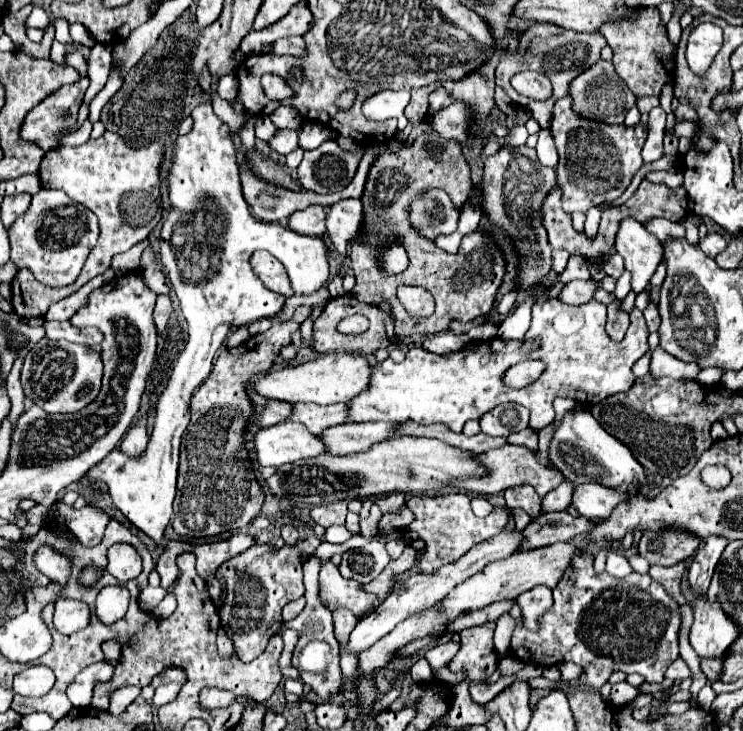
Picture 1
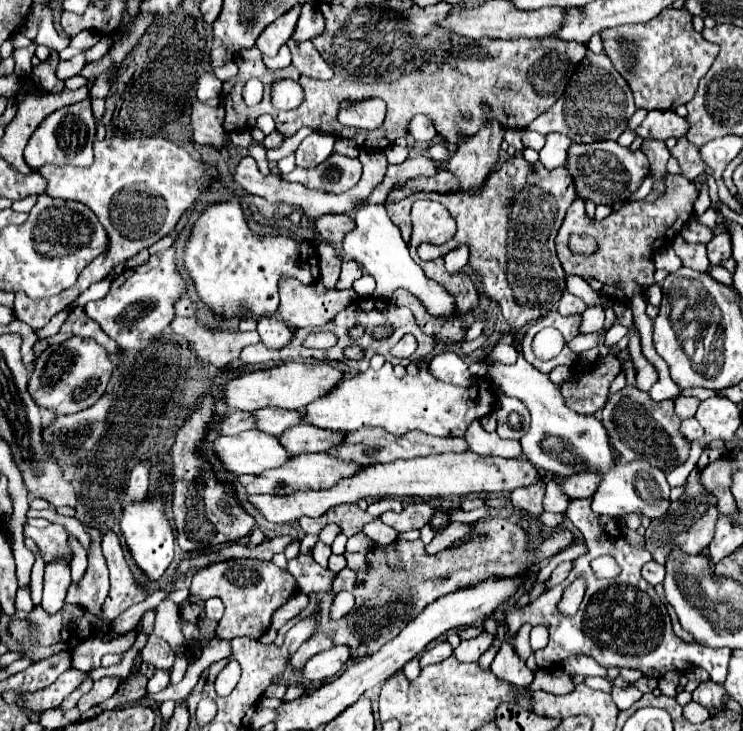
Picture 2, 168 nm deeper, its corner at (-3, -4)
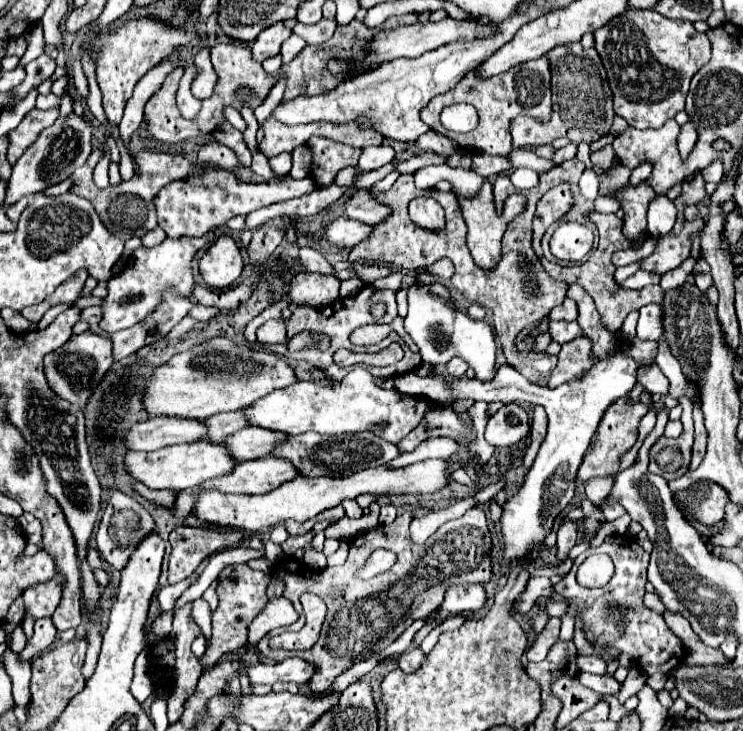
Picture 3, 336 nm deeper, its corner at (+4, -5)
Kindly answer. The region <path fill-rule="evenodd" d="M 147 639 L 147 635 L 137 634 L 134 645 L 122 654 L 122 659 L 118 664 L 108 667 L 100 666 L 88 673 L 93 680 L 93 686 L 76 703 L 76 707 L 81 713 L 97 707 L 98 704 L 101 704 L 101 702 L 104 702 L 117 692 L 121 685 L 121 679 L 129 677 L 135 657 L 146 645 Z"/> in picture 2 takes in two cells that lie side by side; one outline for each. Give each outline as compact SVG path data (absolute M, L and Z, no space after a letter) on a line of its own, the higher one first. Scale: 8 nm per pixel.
M141 633L137 634L134 645L122 654L122 659L118 664L108 667L100 666L93 669L88 673L91 676L90 678L92 678L93 682L103 678L104 676L120 677L121 679L128 678L133 668L135 657L146 645L146 642L148 641L147 639L147 635L143 635Z
M104 676L103 678L96 680L93 682L92 689L87 691L87 694L84 694L79 698L78 703L76 703L76 707L78 707L78 710L81 713L87 712L114 695L120 685L120 677Z

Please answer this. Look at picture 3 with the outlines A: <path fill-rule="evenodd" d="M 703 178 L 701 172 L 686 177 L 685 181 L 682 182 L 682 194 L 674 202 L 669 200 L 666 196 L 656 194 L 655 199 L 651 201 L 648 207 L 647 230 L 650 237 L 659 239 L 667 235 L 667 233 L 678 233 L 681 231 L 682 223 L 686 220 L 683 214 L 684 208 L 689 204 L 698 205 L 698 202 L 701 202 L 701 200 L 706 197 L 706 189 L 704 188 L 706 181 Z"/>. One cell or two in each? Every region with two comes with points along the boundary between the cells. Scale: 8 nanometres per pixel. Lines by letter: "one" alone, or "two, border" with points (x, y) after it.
A: two, border (674, 202), (677, 213), (672, 231)

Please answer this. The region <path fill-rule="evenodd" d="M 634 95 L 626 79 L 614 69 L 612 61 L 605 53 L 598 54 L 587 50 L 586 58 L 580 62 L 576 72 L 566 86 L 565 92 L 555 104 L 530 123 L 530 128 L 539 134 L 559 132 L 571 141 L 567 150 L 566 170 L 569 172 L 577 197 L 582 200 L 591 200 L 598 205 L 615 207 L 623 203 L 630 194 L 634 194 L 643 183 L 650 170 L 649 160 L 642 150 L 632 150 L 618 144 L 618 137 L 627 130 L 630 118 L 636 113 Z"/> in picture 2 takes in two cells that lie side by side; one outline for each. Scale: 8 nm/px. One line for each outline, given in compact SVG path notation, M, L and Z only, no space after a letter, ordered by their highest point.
M587 50L565 92L555 104L530 123L539 134L559 132L570 141L592 143L598 140L617 140L627 130L630 118L636 113L634 95L626 79L614 69L605 53Z
M598 140L592 143L571 141L567 150L565 167L574 182L577 197L585 201L591 200L596 204L596 207L598 207L598 205L615 207L619 205L619 203L623 203L630 194L634 194L634 192L640 188L643 183L642 181L650 170L648 157L641 149L632 150L630 147L624 147L618 144L617 140Z

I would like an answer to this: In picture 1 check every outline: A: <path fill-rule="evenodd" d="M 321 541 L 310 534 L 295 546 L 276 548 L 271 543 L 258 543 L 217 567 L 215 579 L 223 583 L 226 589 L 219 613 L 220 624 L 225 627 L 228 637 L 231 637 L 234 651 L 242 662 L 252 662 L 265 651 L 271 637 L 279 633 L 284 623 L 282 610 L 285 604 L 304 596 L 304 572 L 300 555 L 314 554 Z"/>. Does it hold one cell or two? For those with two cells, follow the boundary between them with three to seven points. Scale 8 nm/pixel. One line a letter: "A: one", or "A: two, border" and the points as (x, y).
A: one

